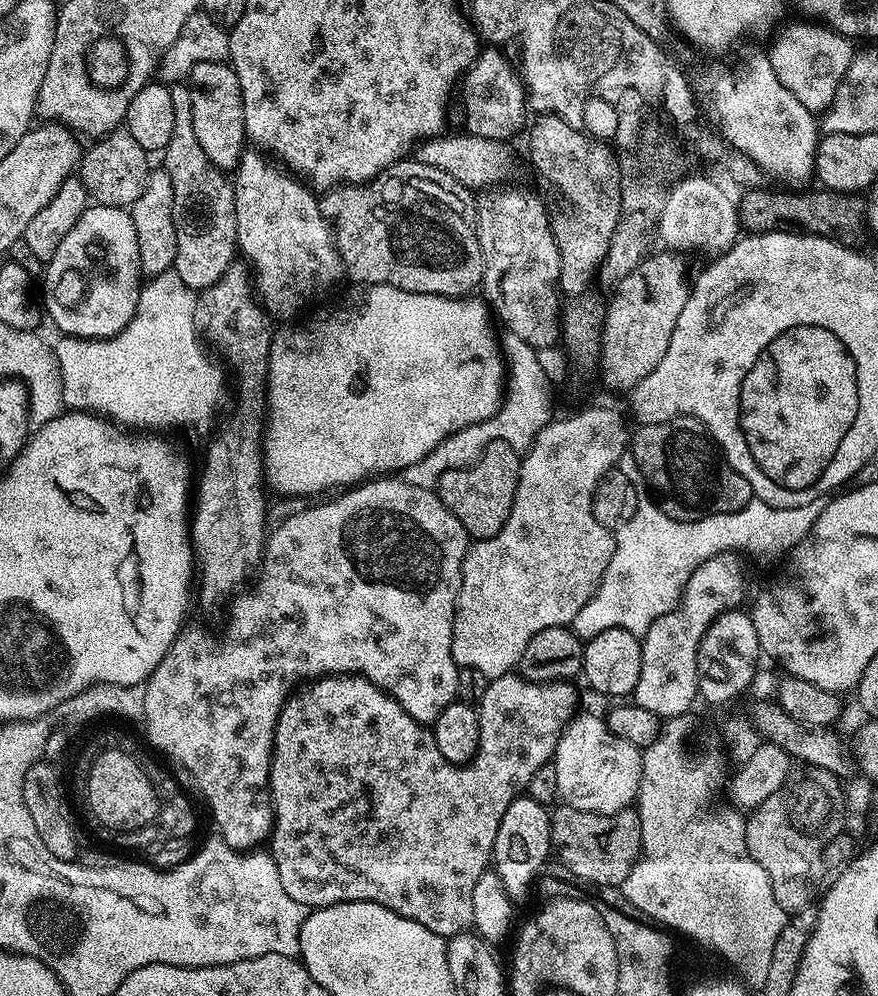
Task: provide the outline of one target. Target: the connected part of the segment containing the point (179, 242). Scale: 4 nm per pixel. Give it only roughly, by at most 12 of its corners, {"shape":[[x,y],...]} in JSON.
{"shape":[[171,85],[178,278],[203,294],[238,256],[236,189],[194,135]]}

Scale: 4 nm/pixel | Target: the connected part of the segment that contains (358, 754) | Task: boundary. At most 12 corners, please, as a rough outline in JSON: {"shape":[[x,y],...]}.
{"shape":[[355,674],[293,691],[270,855],[294,902],[472,928],[575,683],[497,676],[480,745]]}

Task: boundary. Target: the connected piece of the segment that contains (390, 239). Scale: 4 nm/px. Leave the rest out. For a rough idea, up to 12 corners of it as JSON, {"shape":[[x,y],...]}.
{"shape":[[397,160],[319,197],[347,279],[467,297],[476,196]]}

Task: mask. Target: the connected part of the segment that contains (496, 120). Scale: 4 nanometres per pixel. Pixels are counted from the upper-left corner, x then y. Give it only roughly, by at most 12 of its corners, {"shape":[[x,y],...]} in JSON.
{"shape":[[484,50],[458,85],[463,131],[511,141],[530,109]]}

